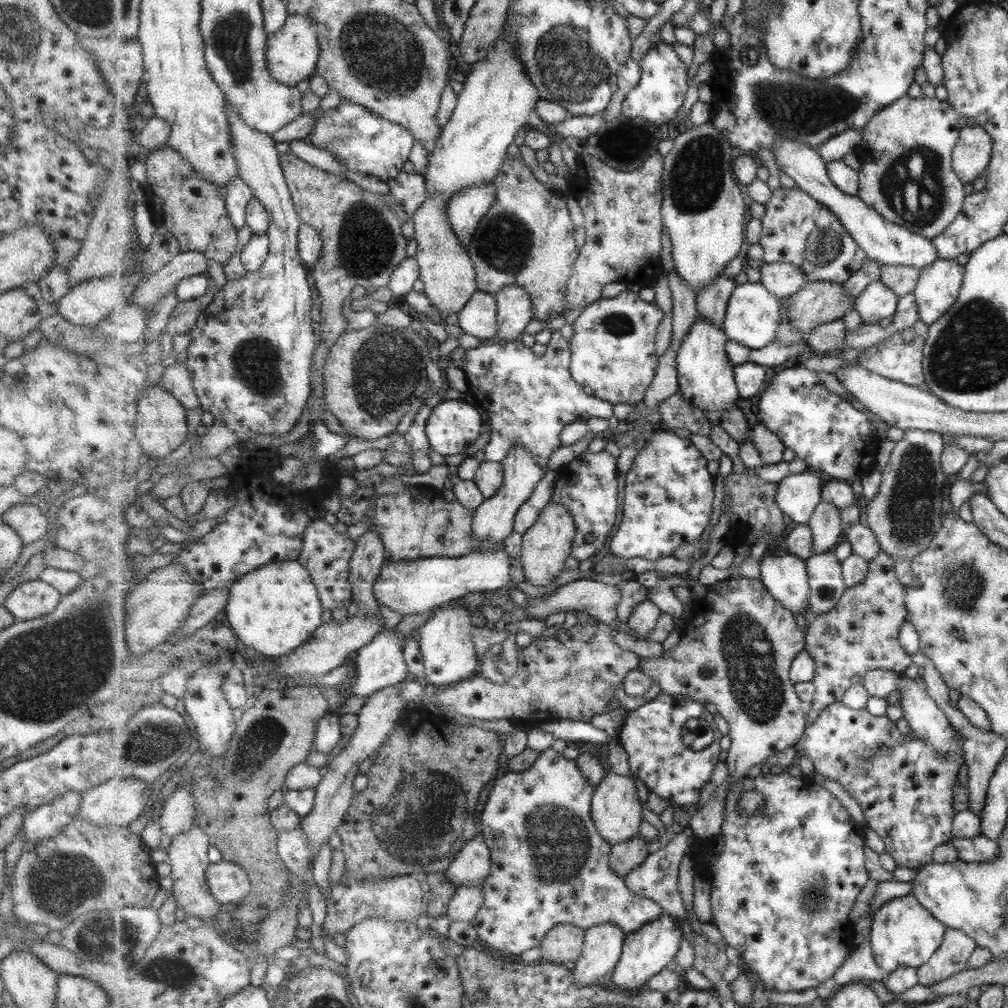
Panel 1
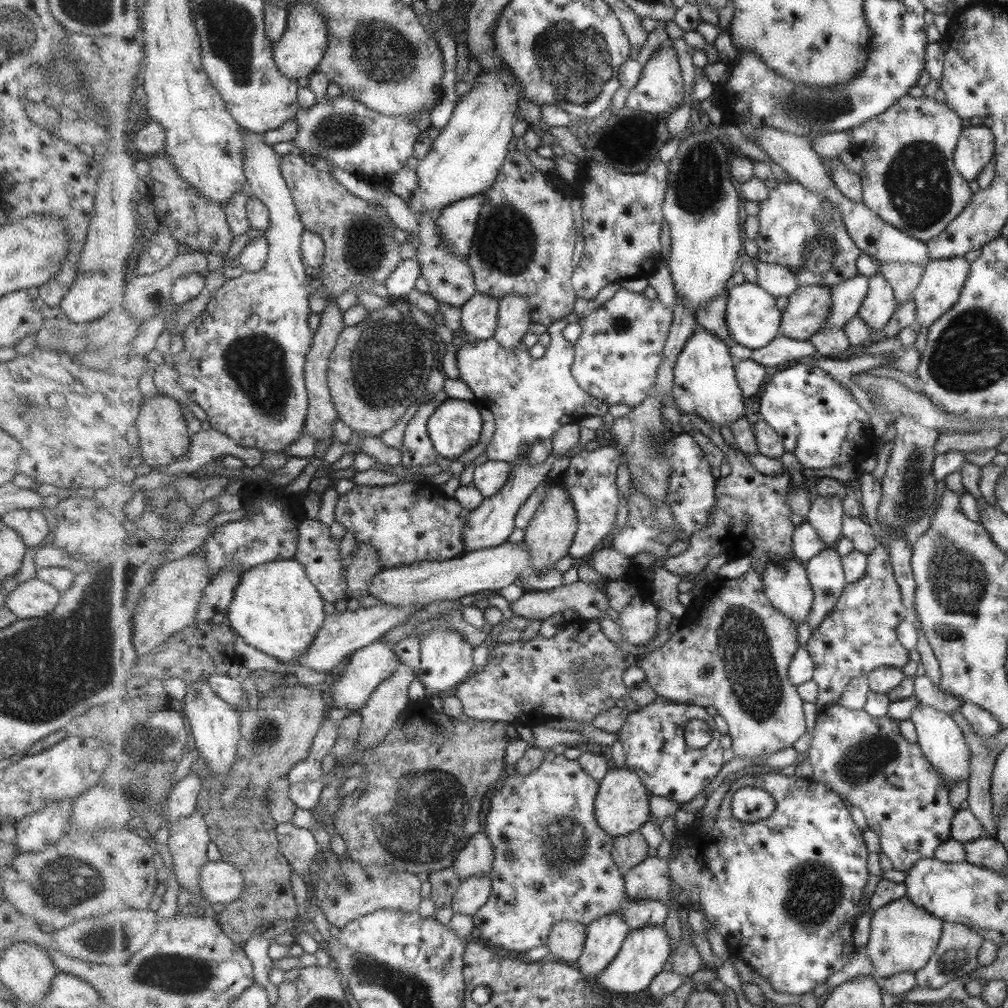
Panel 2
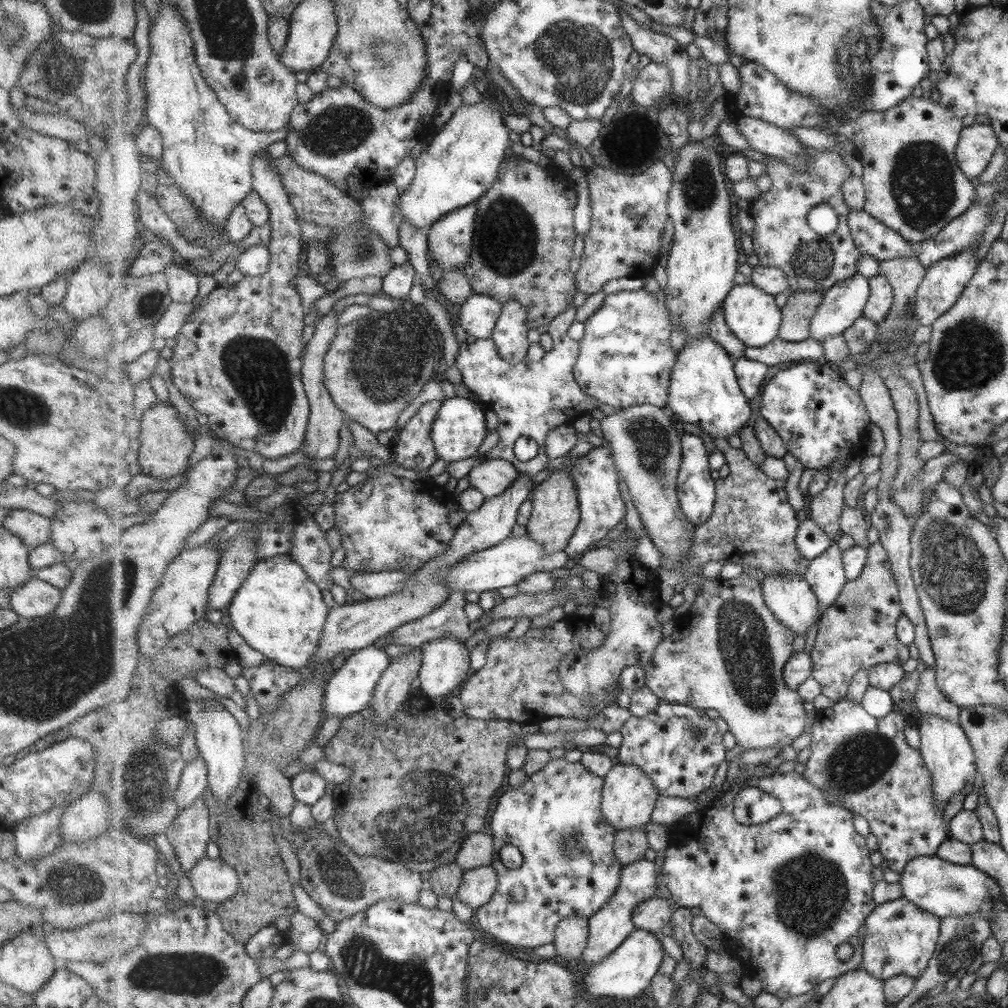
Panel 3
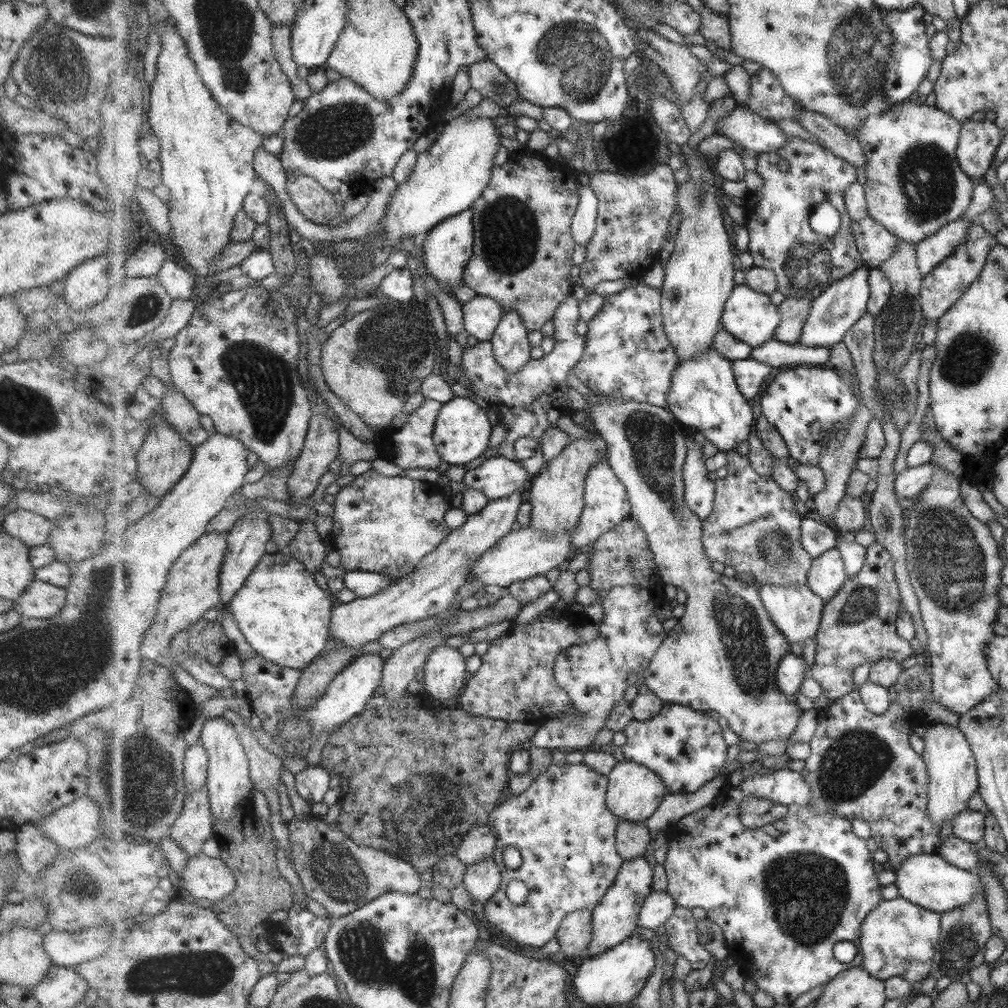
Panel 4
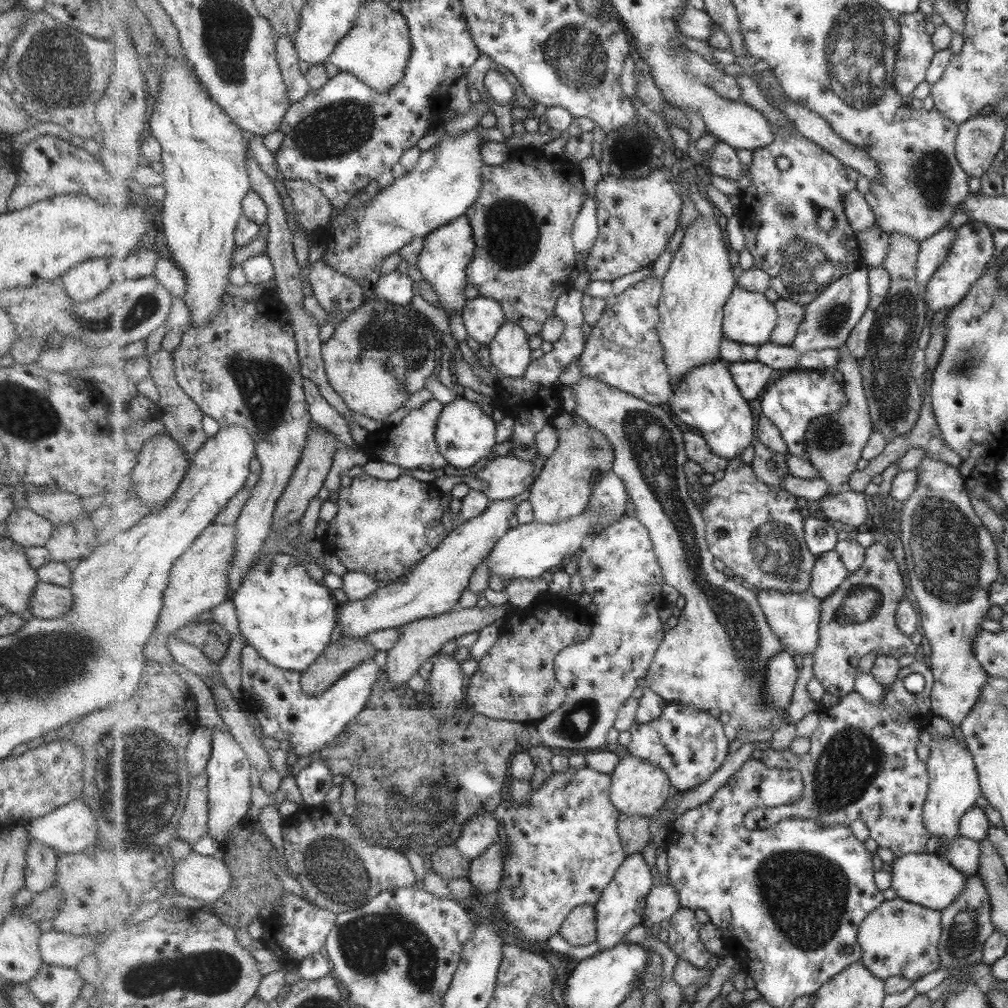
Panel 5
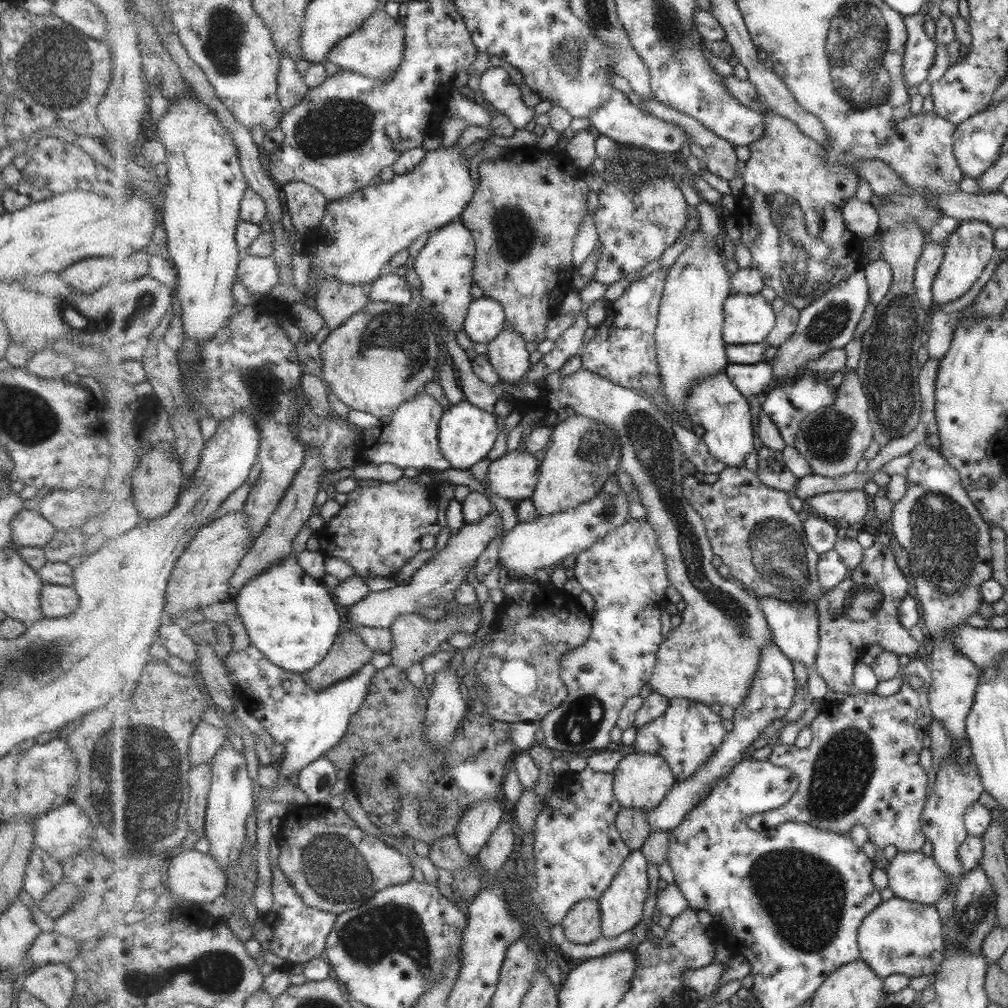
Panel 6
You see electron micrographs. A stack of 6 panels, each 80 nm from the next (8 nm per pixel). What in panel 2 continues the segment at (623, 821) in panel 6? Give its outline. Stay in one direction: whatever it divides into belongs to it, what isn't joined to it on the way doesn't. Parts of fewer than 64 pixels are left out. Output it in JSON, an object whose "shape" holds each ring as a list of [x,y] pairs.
{"shape":[[[639,831],[614,839],[612,855],[624,875],[650,857],[649,846],[647,839]]]}

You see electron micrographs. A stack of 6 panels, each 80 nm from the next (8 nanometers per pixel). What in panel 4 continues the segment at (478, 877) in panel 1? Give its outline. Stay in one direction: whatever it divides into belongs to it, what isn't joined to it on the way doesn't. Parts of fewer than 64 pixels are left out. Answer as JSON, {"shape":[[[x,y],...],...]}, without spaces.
{"shape":[[[492,824],[473,827],[464,838],[456,855],[463,864],[473,865],[494,856],[496,852],[497,835]]]}

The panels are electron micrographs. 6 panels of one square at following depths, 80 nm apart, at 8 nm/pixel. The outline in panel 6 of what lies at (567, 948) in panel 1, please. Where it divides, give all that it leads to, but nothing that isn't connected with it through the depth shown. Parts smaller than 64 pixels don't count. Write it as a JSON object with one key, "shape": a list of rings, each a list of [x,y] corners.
{"shape":[[[586,898],[578,902],[561,924],[565,937],[573,943],[591,944],[602,936],[600,902]]]}

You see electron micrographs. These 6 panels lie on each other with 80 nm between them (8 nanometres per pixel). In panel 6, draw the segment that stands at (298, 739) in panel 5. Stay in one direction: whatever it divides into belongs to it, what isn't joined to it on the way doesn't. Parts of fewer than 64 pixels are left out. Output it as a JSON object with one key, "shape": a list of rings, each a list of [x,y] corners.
{"shape":[[[253,645],[241,652],[232,651],[228,658],[225,659],[225,664],[229,668],[233,668],[233,680],[237,680],[237,686],[239,686],[239,690],[242,693],[241,701],[248,712],[259,720],[266,731],[266,738],[271,743],[282,743],[285,746],[284,758],[276,765],[279,777],[274,785],[275,787],[268,790],[269,793],[283,786],[289,780],[291,772],[295,772],[295,770],[299,772],[302,768],[308,767],[319,757],[323,757],[329,749],[340,743],[340,740],[348,732],[352,718],[364,706],[364,702],[368,698],[369,689],[372,686],[373,678],[377,673],[377,668],[369,663],[363,666],[362,670],[357,672],[357,674],[353,674],[353,676],[337,682],[326,691],[313,691],[313,688],[305,683],[305,679],[303,679],[301,674],[289,672],[284,670],[283,667],[273,664],[265,654]]]}

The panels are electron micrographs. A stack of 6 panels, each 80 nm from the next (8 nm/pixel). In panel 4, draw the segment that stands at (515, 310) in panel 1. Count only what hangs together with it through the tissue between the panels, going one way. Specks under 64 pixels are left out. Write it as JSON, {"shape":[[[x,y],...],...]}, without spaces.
{"shape":[[[509,311],[504,314],[490,342],[497,362],[505,370],[514,373],[531,360],[531,344],[527,338],[529,331],[520,312]]]}

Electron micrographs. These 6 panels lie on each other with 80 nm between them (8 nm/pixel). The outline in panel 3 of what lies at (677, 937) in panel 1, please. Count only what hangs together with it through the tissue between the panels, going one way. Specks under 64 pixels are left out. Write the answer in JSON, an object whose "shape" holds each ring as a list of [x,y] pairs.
{"shape":[[[635,929],[629,938],[601,964],[591,966],[584,975],[583,983],[591,996],[626,998],[639,997],[648,990],[657,976],[665,958],[664,942],[660,933]]]}

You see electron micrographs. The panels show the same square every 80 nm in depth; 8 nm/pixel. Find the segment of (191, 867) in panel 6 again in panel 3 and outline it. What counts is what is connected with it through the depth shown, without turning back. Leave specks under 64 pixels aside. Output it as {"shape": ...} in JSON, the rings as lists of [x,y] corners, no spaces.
{"shape":[[[202,858],[190,875],[197,902],[208,900],[221,903],[238,893],[241,883],[237,869],[221,858]]]}

